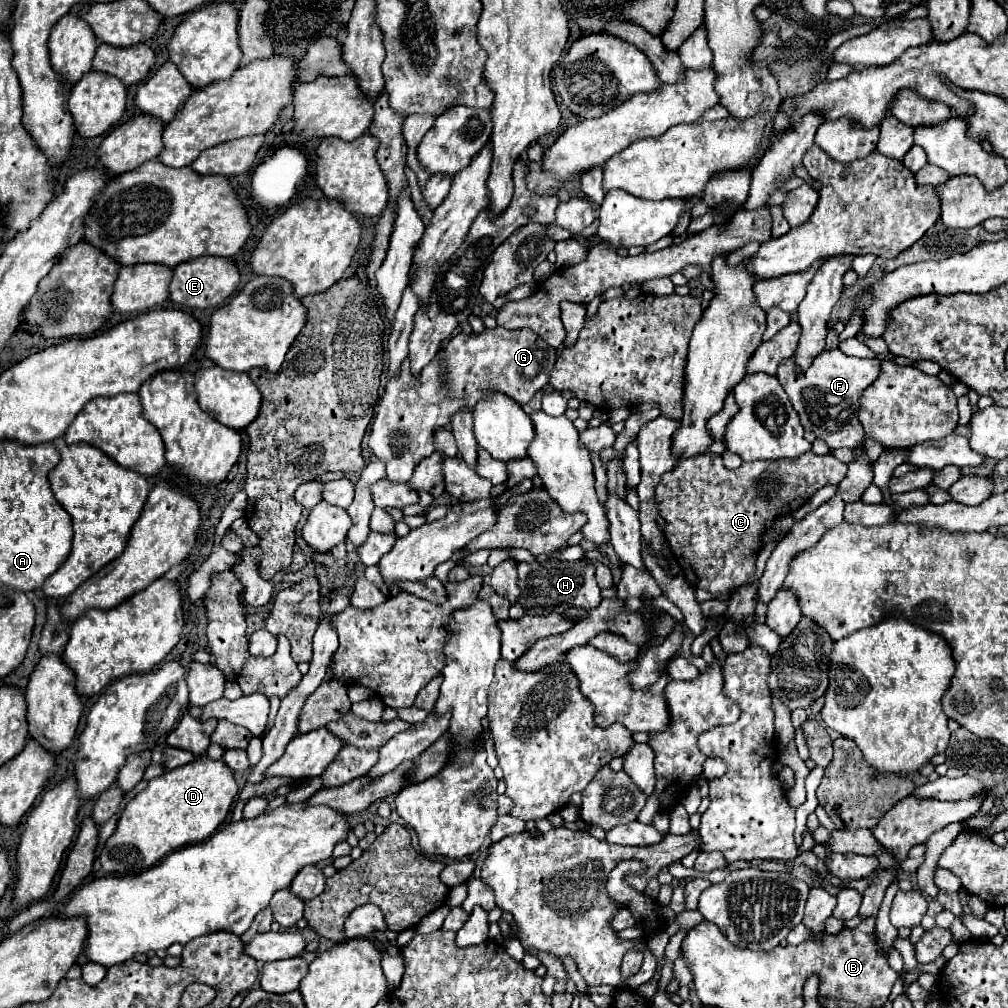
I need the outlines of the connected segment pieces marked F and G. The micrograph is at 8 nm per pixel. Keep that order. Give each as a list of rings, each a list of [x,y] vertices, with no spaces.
[[[840,349],[824,351],[814,357],[812,365],[800,373],[794,357],[788,357],[778,365],[778,381],[790,397],[792,407],[800,415],[802,427],[816,433],[818,439],[826,441],[830,449],[856,447],[862,443],[864,431],[858,421],[858,401],[862,391],[878,377],[880,359],[860,359],[848,357]]]
[[[496,327],[496,329],[484,329],[482,333],[472,331],[468,335],[464,331],[460,331],[458,335],[450,337],[446,341],[444,349],[440,349],[438,357],[434,361],[430,361],[430,365],[426,365],[426,369],[422,369],[422,373],[418,377],[414,377],[414,373],[410,373],[408,359],[410,357],[406,357],[406,361],[402,363],[398,377],[388,381],[382,401],[378,405],[378,413],[376,413],[372,431],[370,431],[370,439],[368,439],[370,453],[386,465],[386,477],[396,483],[406,483],[412,477],[414,467],[424,457],[434,453],[434,433],[436,433],[436,429],[446,427],[452,421],[454,413],[474,411],[476,403],[486,399],[490,393],[504,393],[510,399],[514,399],[518,405],[524,407],[536,395],[536,391],[548,383],[556,355],[554,355],[554,349],[548,347],[530,329],[508,331],[508,329]]]

